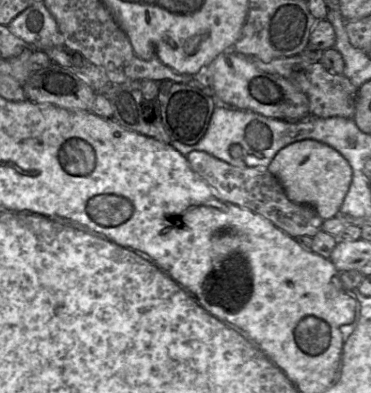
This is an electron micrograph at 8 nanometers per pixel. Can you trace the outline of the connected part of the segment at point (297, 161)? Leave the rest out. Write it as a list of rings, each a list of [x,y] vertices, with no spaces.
[[[313,139],[285,146],[267,169],[279,180],[290,201],[311,206],[323,220],[338,216],[352,181],[352,168],[348,161],[334,148]]]

